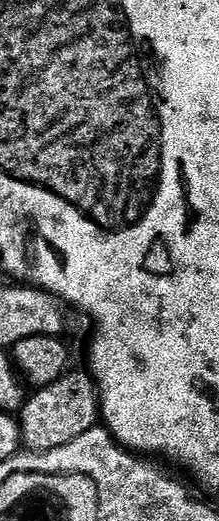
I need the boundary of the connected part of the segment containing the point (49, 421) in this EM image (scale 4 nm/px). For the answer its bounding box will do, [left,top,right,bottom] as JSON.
[20,370,99,452]

